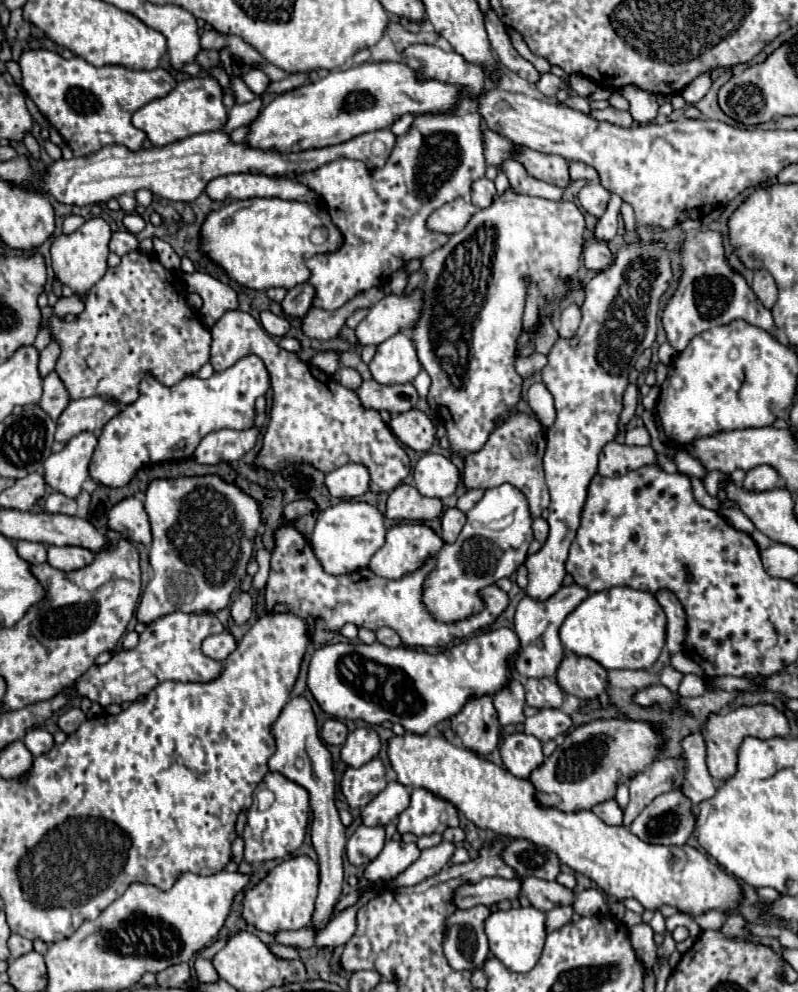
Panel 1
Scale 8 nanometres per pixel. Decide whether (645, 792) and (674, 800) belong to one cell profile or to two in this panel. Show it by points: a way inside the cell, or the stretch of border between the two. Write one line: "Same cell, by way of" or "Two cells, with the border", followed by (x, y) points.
Two cells, with the border (629, 828), (631, 823), (637, 818), (637, 815), (655, 797), (659, 797), (659, 795), (667, 793), (667, 791), (672, 791), (672, 788), (678, 786)

